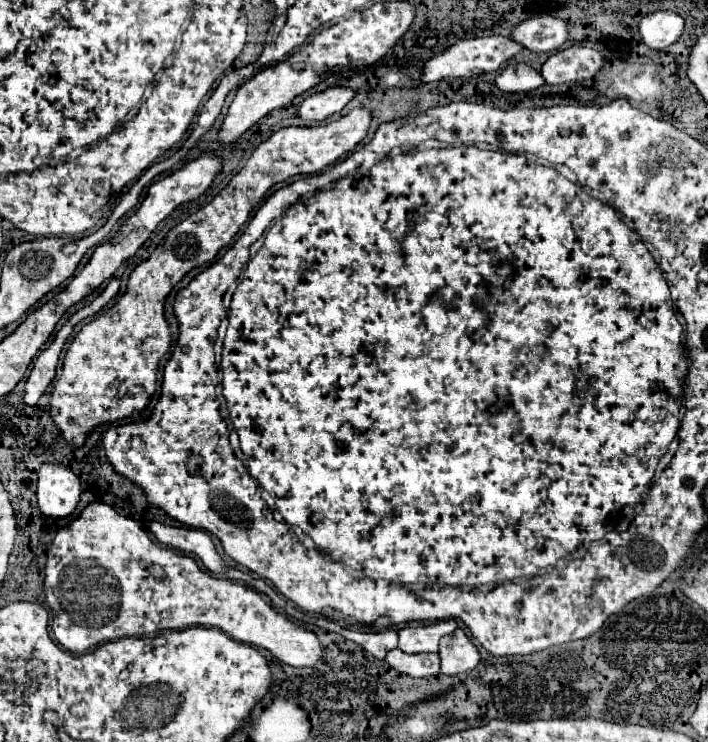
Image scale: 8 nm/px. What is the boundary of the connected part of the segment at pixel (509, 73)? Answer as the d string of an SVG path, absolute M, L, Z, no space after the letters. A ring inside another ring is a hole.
M520 63L516 67L508 65L496 77L496 85L504 93L526 93L526 91L534 91L540 85L544 85L544 77L536 69Z

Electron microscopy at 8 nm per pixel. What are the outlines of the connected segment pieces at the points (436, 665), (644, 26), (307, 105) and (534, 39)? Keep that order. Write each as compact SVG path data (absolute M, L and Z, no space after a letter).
M392 649L386 655L386 661L400 673L410 677L432 677L440 673L440 655L438 653L416 653L408 655L400 649Z
M656 11L640 21L642 41L658 51L676 43L682 31L684 31L684 19L674 11Z
M332 87L314 93L298 105L298 115L306 121L324 121L324 117L340 113L354 99L354 95L356 93L350 87Z
M538 15L512 31L512 39L530 51L556 51L568 39L568 23L560 17Z

